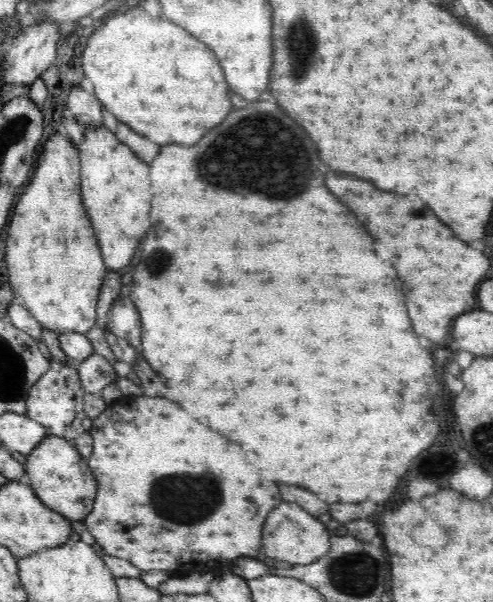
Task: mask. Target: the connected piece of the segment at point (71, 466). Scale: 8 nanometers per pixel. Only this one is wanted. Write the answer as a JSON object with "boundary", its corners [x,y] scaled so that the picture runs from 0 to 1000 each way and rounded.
{"boundary":[[[91,719],[89,728],[57,752],[49,771],[51,796],[73,826],[99,846],[138,864],[168,865],[195,826],[195,796],[178,769],[142,731]]]}

